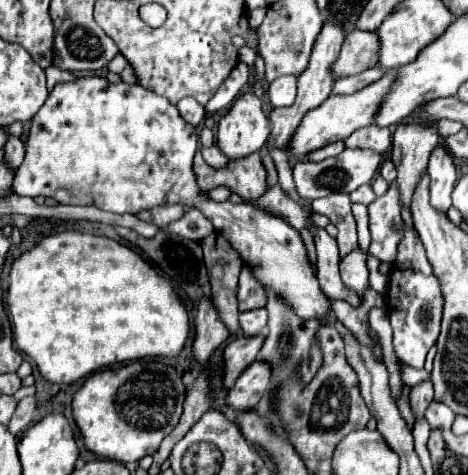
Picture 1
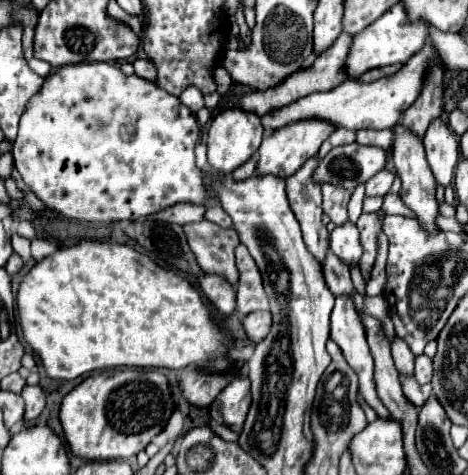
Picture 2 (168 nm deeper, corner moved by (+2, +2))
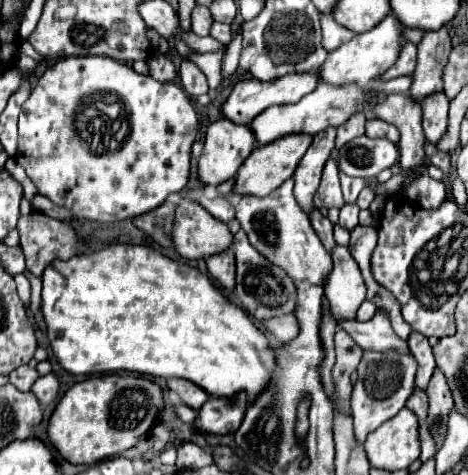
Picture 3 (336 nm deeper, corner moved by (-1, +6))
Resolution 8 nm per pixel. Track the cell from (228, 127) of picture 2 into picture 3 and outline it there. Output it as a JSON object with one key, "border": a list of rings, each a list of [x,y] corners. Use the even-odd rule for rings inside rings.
{"border":[[[225,117],[213,121],[205,133],[205,147],[199,157],[199,177],[205,185],[219,185],[231,179],[237,169],[245,163],[245,159],[255,149],[255,133],[249,125],[237,125]]]}

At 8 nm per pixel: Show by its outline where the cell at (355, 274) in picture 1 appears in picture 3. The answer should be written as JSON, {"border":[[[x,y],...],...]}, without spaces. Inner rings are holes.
{"border":[[[345,203],[345,207],[341,209],[341,213],[339,213],[339,225],[341,227],[345,227],[347,231],[351,231],[353,227],[357,227],[359,225],[359,221],[357,221],[357,213],[359,213],[359,207],[355,205],[355,203]]]}

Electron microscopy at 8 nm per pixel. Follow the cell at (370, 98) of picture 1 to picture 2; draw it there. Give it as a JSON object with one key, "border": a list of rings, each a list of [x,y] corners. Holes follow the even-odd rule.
{"border":[[[300,121],[300,123],[292,123],[290,127],[286,125],[284,129],[278,129],[270,135],[264,137],[260,149],[258,149],[258,165],[256,165],[256,175],[264,177],[264,175],[278,175],[282,179],[294,175],[294,171],[300,169],[300,165],[304,165],[306,159],[310,159],[314,153],[318,153],[320,145],[324,143],[324,139],[334,131],[334,127],[326,121]]]}

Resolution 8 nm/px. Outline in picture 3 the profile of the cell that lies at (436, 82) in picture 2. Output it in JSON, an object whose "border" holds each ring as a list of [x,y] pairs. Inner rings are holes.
{"border":[[[445,27],[439,31],[427,31],[417,49],[419,57],[411,75],[413,85],[409,89],[409,97],[421,103],[425,97],[443,91],[443,69],[451,53],[451,37]]]}

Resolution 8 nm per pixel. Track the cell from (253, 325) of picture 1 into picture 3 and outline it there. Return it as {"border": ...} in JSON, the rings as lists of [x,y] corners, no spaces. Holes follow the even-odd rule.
{"border":[[[293,315],[273,317],[273,319],[261,321],[261,323],[263,323],[265,331],[269,331],[279,341],[287,341],[287,339],[293,339],[293,335],[297,335],[297,321]]]}

